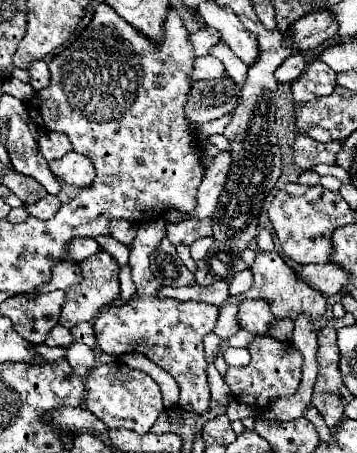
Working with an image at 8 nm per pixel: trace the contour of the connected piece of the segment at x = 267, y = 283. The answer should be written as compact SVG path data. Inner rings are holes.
M256 249L256 259L252 263L252 273L254 273L254 285L252 289L244 294L230 296L224 304L231 302L242 303L244 299L268 299L272 305L272 313L278 319L296 319L300 313L308 313L312 319L318 319L326 311L326 299L322 293L318 293L314 287L306 285L292 267L284 263L284 259L278 255L278 251L260 251Z

